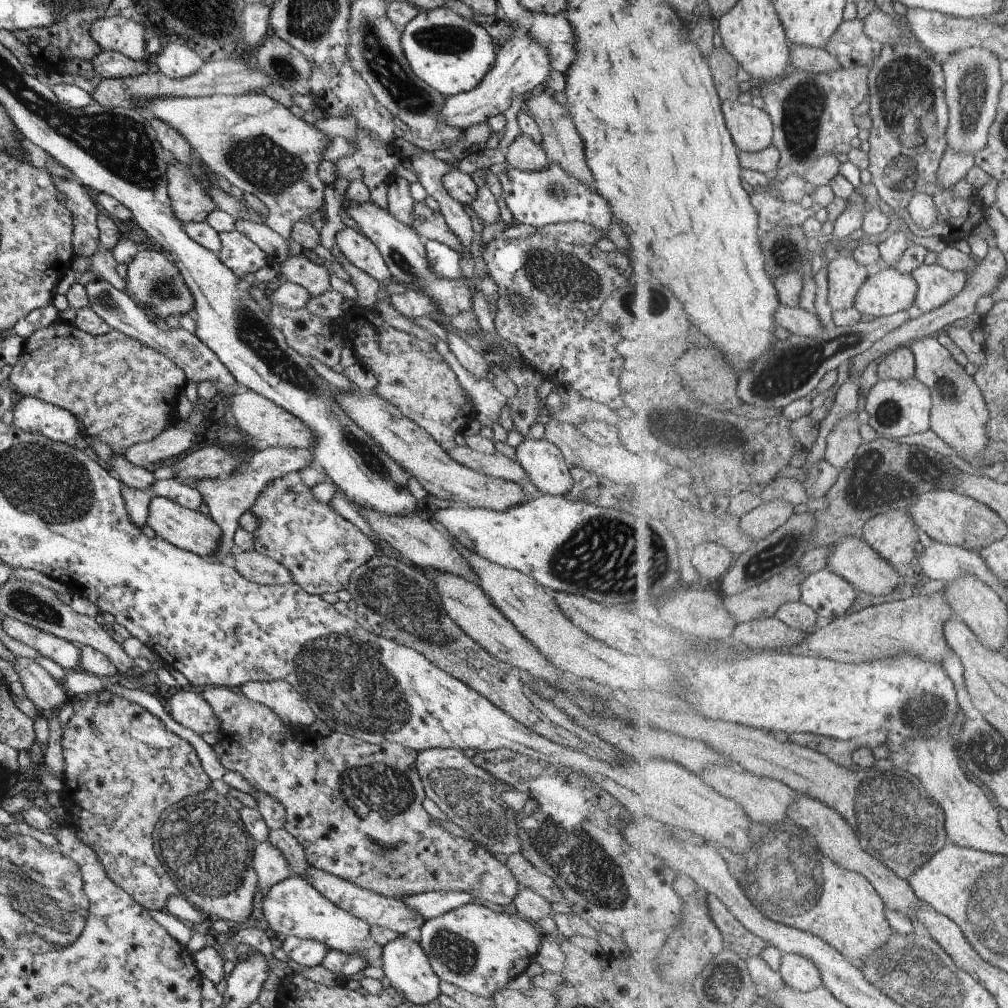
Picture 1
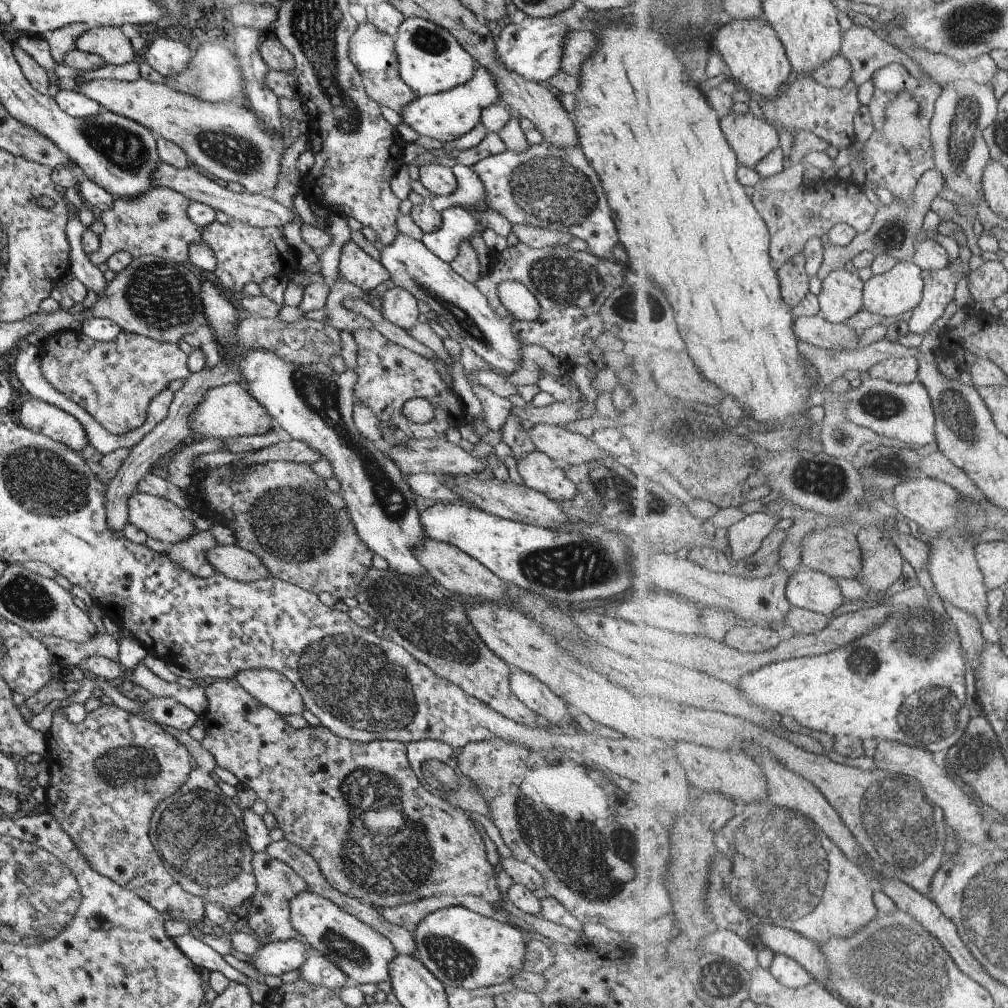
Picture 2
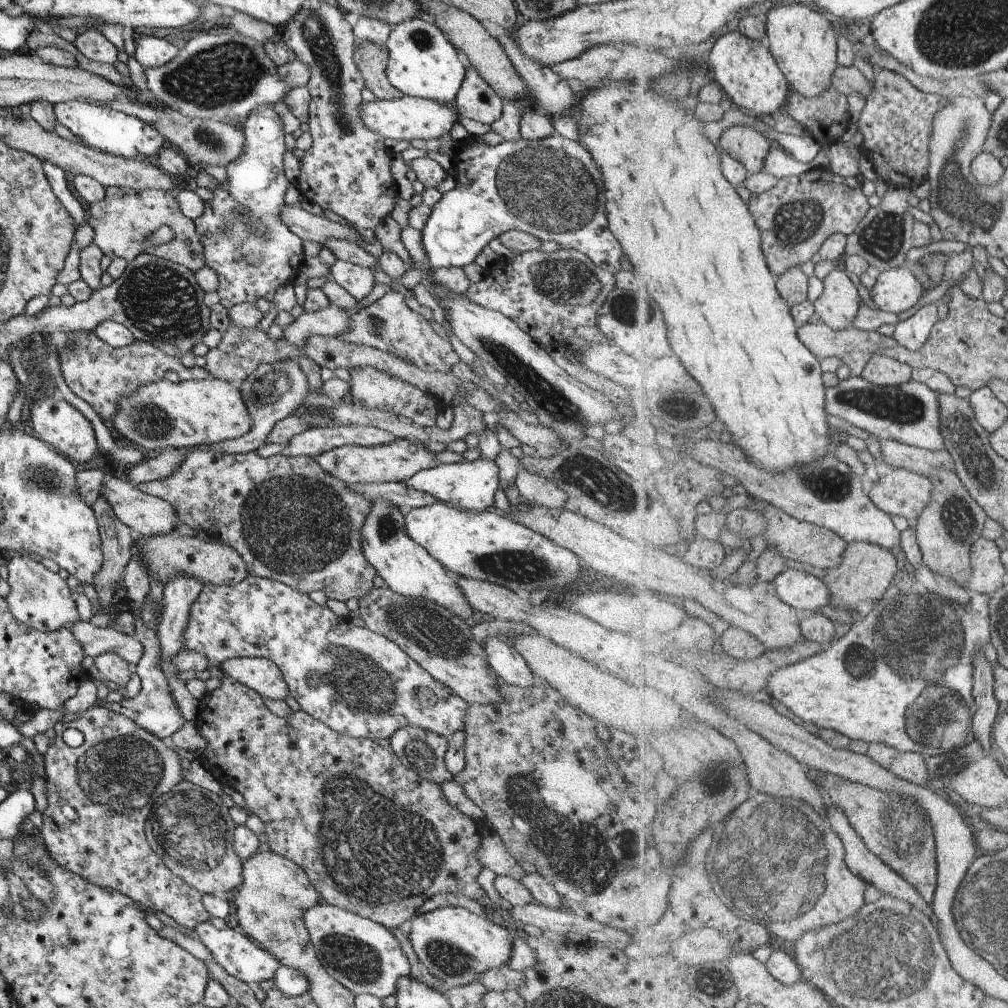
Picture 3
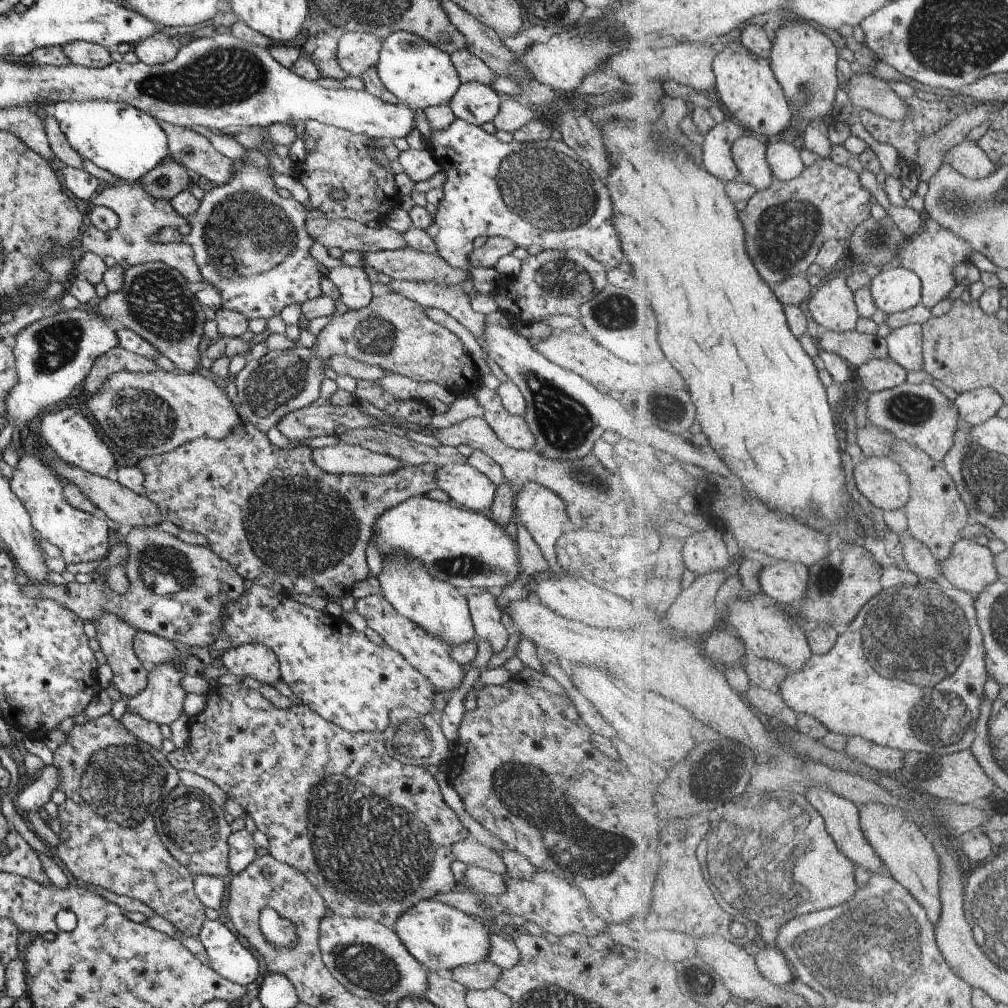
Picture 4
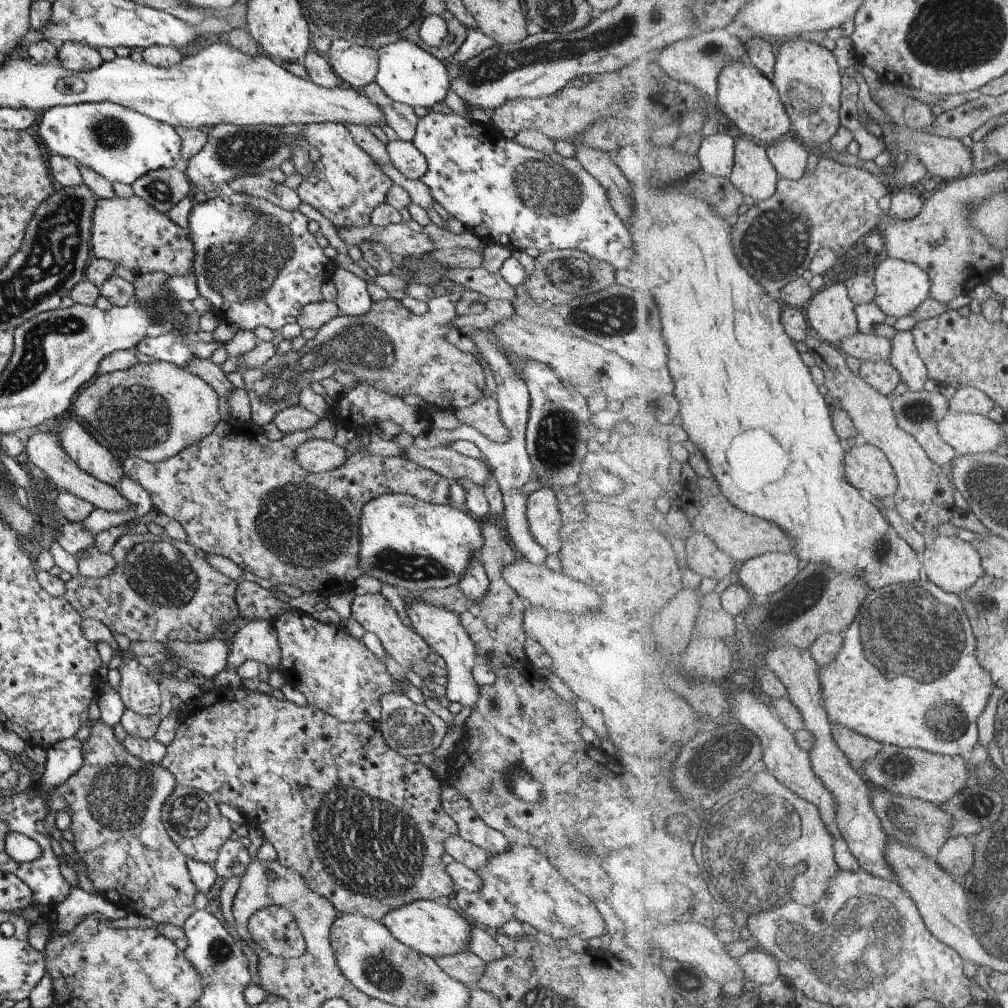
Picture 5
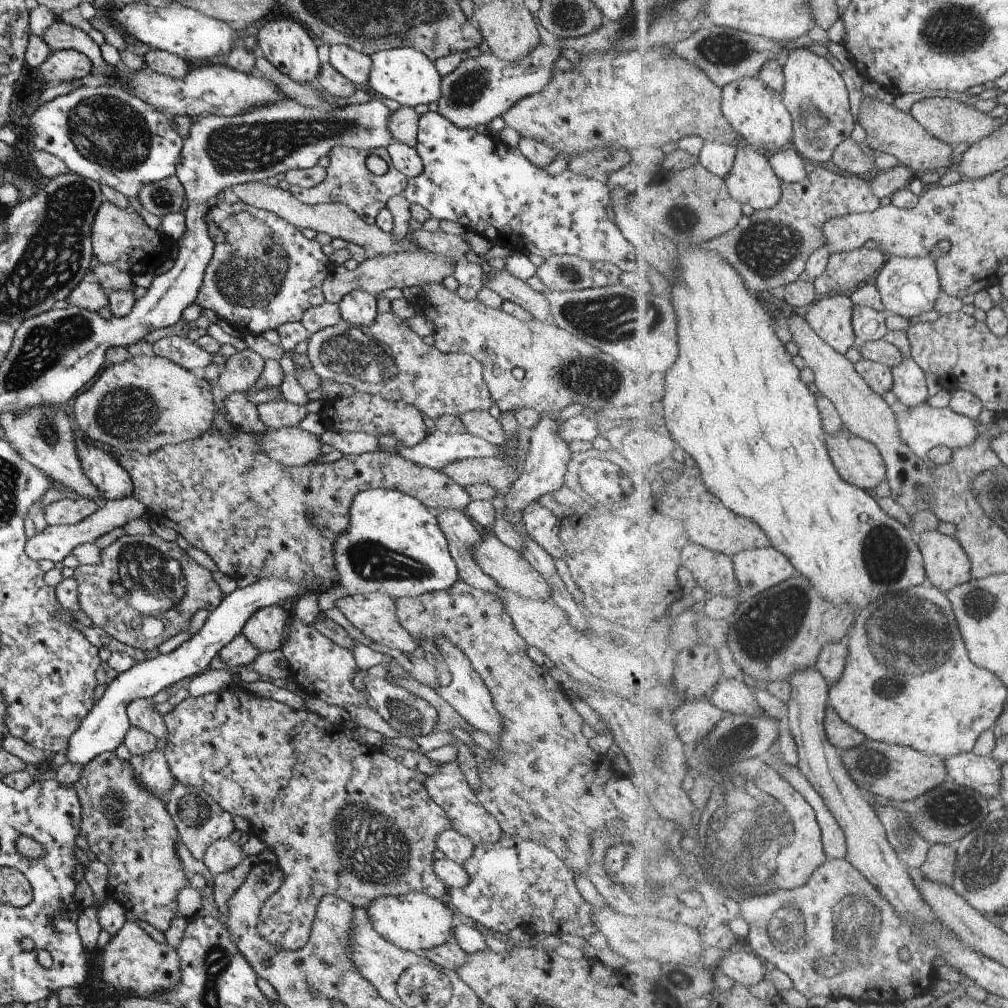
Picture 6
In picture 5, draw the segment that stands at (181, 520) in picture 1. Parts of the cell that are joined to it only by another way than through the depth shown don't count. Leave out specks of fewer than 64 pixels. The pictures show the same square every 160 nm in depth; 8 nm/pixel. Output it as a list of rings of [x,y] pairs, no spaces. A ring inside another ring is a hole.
[[[41,430],[31,435],[25,442],[25,454],[31,467],[43,478],[53,482],[59,489],[70,492],[73,496],[88,502],[95,509],[108,513],[127,513],[128,502],[125,500],[117,486],[111,486],[97,480],[94,476],[83,472],[70,458],[62,451],[58,443],[57,435]]]

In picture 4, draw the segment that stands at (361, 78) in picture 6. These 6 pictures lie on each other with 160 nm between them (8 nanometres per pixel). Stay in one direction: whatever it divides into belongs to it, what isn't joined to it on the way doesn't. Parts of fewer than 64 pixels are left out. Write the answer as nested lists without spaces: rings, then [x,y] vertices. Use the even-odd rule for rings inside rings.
[[[346,31],[336,42],[336,59],[339,66],[348,74],[348,76],[359,77],[364,70],[369,67],[375,67],[378,59],[378,52],[381,48],[382,40],[370,32]]]

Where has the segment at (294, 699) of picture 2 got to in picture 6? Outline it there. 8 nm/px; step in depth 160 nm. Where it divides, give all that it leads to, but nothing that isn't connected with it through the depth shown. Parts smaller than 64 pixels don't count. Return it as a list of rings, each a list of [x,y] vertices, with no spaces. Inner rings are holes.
[[[271,604],[257,609],[243,625],[241,634],[259,653],[273,652],[282,645],[279,642],[283,638],[287,616],[282,608]]]

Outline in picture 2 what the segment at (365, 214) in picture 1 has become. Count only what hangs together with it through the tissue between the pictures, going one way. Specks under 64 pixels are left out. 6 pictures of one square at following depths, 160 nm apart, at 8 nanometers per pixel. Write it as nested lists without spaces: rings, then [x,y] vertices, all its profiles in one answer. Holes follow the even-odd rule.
[[[398,232],[389,244],[383,245],[379,254],[379,262],[387,270],[394,286],[406,290],[416,300],[425,302],[431,310],[431,319],[439,325],[449,325],[463,343],[492,370],[509,374],[516,370],[517,364],[530,366],[517,353],[523,345],[510,331],[511,318],[497,318],[486,296],[474,284],[462,279],[447,263],[429,252],[420,240]]]

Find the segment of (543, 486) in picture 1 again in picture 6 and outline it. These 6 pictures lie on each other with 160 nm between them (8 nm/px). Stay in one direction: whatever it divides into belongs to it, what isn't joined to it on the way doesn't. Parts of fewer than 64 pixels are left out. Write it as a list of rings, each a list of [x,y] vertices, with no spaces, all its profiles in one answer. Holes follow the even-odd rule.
[[[535,501],[529,503],[521,512],[523,532],[529,535],[545,552],[555,558],[563,558],[564,548],[558,537],[560,521],[549,510]]]

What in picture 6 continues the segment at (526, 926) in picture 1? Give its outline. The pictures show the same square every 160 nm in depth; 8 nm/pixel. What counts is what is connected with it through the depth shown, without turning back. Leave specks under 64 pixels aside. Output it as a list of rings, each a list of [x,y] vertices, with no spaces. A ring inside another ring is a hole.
[[[407,893],[396,897],[376,898],[366,909],[372,927],[387,942],[399,948],[422,954],[427,949],[451,940],[454,926],[451,925],[452,912],[444,900],[434,899],[425,893]]]

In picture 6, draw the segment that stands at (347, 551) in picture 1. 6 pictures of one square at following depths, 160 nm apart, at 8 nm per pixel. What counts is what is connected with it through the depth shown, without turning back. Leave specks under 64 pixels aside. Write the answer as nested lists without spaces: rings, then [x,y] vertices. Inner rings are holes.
[[[215,428],[196,439],[165,445],[146,455],[137,451],[124,452],[117,462],[131,479],[131,494],[146,506],[151,519],[174,530],[192,547],[204,551],[223,574],[233,579],[246,574],[260,579],[284,579],[318,594],[338,582],[333,545],[349,526],[349,507],[357,493],[367,489],[393,489],[415,497],[434,512],[443,509],[465,511],[470,501],[464,487],[455,484],[442,471],[413,464],[395,452],[346,454],[333,464],[286,467],[270,459],[258,447],[255,439],[261,438],[261,435],[250,436],[239,430],[234,436],[225,437]]]

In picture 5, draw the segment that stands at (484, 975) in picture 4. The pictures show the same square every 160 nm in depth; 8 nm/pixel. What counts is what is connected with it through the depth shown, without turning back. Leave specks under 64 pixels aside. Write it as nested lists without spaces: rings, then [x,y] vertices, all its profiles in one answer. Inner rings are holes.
[[[469,950],[448,957],[436,958],[434,963],[449,978],[467,987],[473,987],[477,979],[483,974],[486,965],[483,960]]]

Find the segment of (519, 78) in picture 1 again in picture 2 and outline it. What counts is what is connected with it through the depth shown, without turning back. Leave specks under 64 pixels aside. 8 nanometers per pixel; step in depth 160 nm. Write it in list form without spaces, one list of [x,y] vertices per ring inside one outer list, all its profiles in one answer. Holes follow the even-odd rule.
[[[525,17],[519,24],[509,23],[494,39],[496,62],[526,81],[548,81],[559,72],[562,44],[567,31],[567,26],[553,17]],[[475,65],[474,75],[463,84],[448,91],[415,97],[402,108],[401,123],[410,126],[419,136],[428,136],[441,143],[455,140],[469,132],[480,122],[480,110],[500,102],[500,92],[496,87],[494,76],[481,65]]]

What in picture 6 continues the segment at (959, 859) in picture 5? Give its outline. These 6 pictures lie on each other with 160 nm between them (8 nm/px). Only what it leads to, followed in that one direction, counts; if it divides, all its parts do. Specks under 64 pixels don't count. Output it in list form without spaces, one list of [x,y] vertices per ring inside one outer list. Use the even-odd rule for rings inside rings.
[[[936,844],[928,852],[925,864],[917,871],[923,878],[952,886],[956,873],[957,849],[946,844]]]

